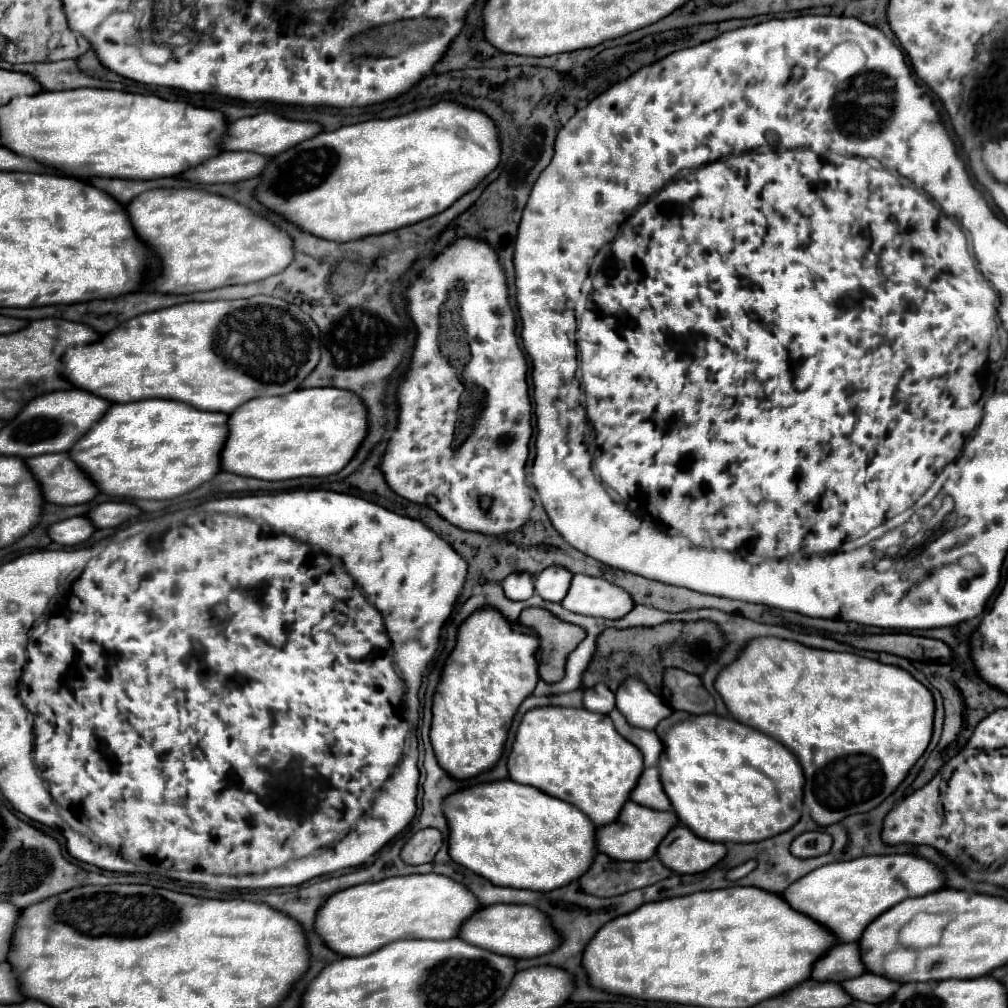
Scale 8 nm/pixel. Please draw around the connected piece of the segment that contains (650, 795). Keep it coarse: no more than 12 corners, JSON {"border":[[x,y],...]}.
{"border":[[659,768],[643,770],[629,800],[659,812],[671,810],[659,788]]}

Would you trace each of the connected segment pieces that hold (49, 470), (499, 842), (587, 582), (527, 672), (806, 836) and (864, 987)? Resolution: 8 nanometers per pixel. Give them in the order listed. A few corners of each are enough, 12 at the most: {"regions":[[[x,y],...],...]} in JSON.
{"regions":[[[67,452],[33,456],[47,502],[85,504],[101,492]],[[509,778],[443,802],[449,856],[549,892],[591,866],[595,826]],[[575,574],[561,602],[585,616],[619,618],[633,610],[627,590]],[[475,610],[433,694],[459,780],[493,768],[539,680],[539,636]],[[803,832],[791,844],[797,858],[830,851],[833,840],[825,832]],[[871,974],[843,982],[855,1000],[887,1002],[899,982]]]}

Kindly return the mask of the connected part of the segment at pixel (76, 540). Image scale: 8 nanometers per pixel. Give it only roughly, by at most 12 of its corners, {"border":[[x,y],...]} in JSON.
{"border":[[87,516],[67,518],[49,528],[53,542],[75,546],[97,528]]}

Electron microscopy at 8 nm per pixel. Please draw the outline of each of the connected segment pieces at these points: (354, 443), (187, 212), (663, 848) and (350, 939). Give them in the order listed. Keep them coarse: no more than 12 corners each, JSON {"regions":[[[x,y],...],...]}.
{"regions":[[[341,388],[229,414],[221,470],[259,480],[341,472],[369,434]],[[155,188],[127,204],[161,272],[149,292],[249,284],[295,260],[233,198]],[[677,824],[657,858],[677,874],[709,870],[725,844]],[[441,874],[333,894],[315,928],[343,956],[459,936],[483,906]]]}

